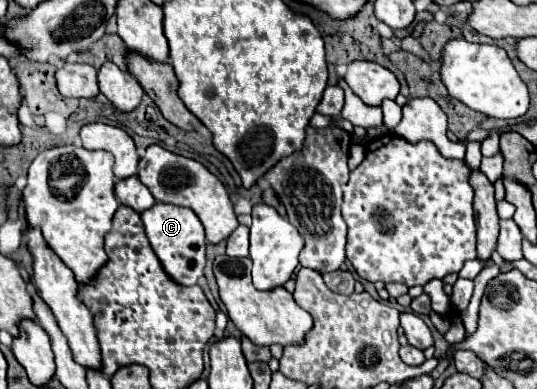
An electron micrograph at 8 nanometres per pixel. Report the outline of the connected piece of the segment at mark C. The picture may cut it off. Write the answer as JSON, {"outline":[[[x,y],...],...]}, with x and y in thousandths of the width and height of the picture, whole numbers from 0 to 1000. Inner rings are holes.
{"outline":[[[291,519],[283,535],[264,545],[264,571],[272,586],[272,607],[279,617],[279,632],[298,663],[305,694],[331,730],[361,735],[369,715],[380,704],[380,684],[384,684],[384,602],[369,550],[361,550],[361,540],[343,530]]]}

